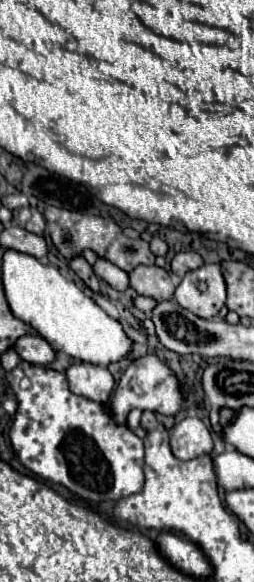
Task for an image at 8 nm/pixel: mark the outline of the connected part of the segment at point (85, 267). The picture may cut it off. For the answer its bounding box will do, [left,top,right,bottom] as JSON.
[71,255,99,291]

